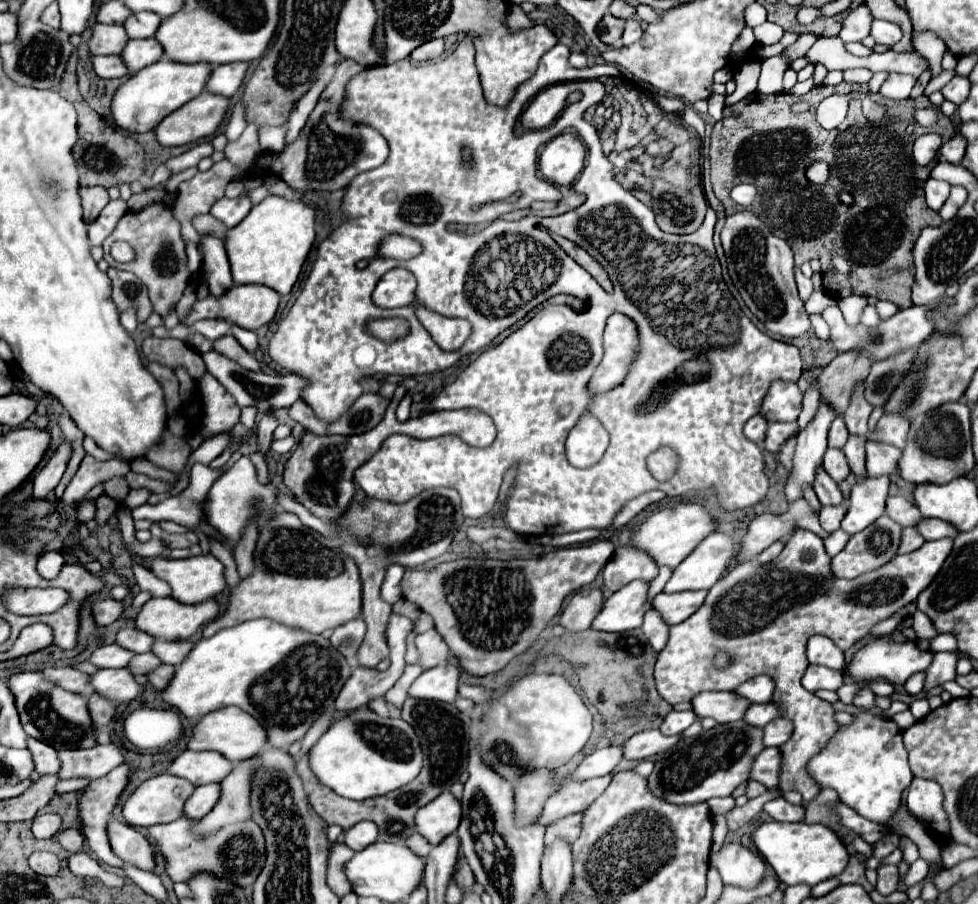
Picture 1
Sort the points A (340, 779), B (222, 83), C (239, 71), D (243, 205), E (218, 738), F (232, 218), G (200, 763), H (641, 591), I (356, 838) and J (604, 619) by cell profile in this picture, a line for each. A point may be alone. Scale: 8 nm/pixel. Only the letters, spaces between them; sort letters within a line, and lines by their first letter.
A
B C
D F
E
G
H J
I

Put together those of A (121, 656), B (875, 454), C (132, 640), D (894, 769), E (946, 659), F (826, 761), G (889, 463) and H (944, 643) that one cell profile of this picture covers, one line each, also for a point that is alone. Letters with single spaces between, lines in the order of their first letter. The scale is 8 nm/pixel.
A
B G
C
D F
E
H

